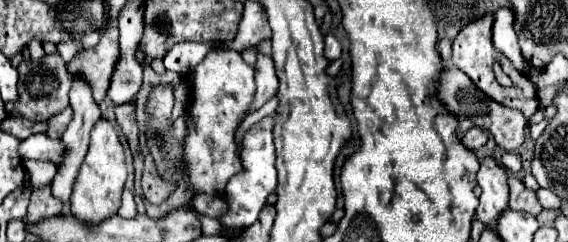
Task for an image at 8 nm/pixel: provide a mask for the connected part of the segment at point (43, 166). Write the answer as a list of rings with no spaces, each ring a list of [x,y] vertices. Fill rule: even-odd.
[[[26,160],[24,168],[26,174],[24,184],[32,190],[48,186],[53,181],[57,172],[57,167],[54,164],[50,164],[50,162],[38,162],[38,160]]]

